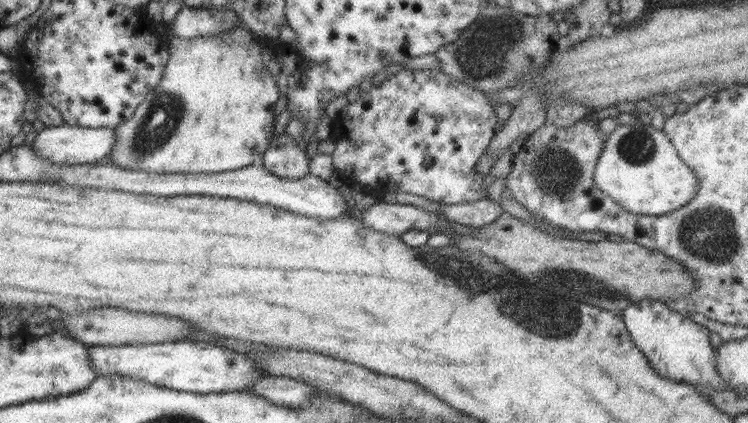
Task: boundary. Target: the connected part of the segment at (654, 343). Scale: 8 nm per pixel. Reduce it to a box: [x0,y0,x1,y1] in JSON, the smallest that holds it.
[618,299,728,390]

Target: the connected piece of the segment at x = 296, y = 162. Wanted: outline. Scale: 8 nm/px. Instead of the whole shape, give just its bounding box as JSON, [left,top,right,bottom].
[260,131,308,180]

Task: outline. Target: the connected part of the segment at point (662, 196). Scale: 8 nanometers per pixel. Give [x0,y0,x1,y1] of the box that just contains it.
[593,121,698,217]

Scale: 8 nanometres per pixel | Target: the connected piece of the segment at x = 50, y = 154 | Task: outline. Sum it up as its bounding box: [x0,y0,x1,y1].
[29,123,115,165]

